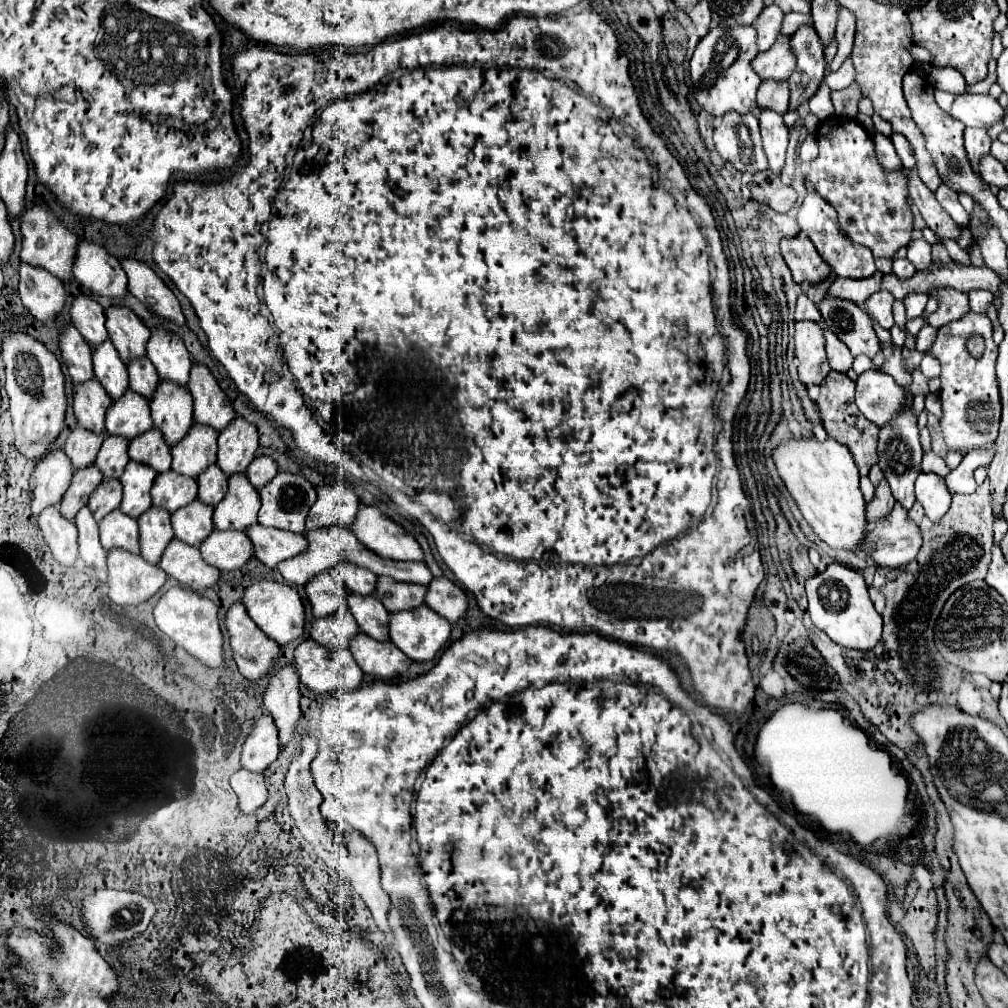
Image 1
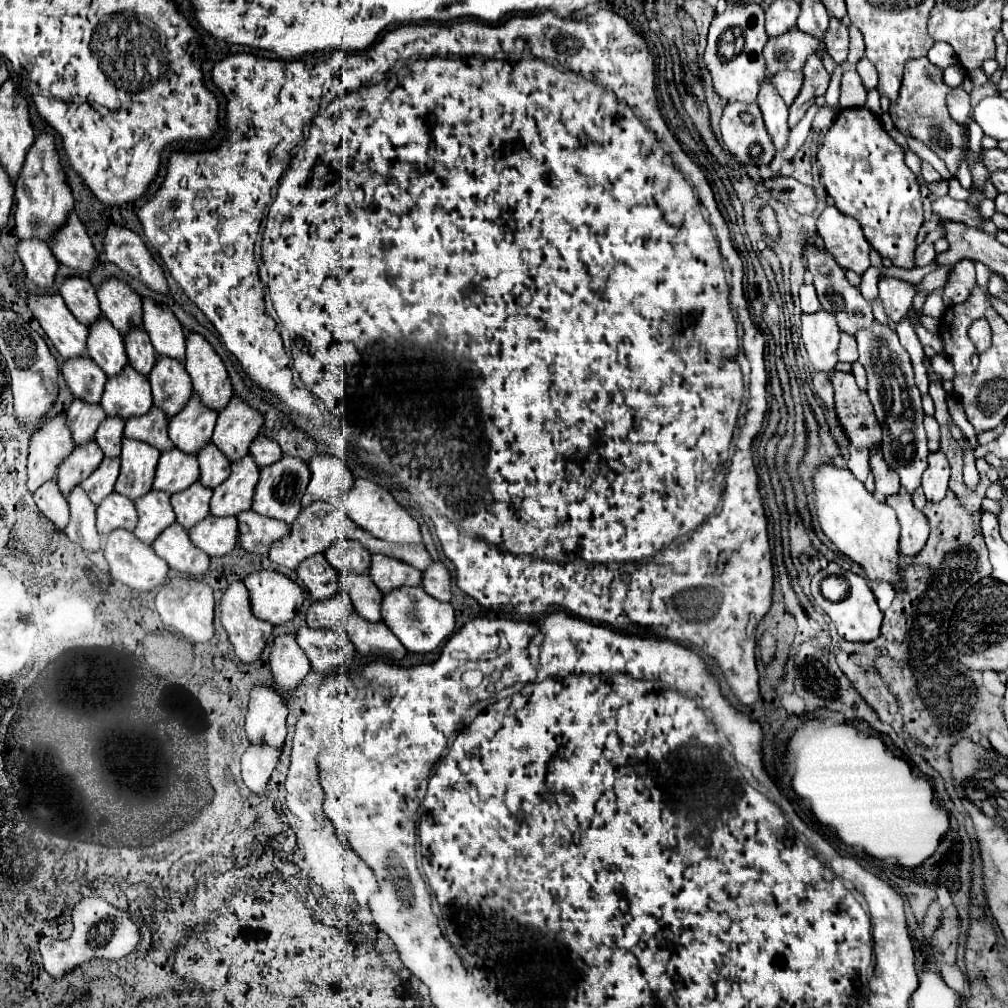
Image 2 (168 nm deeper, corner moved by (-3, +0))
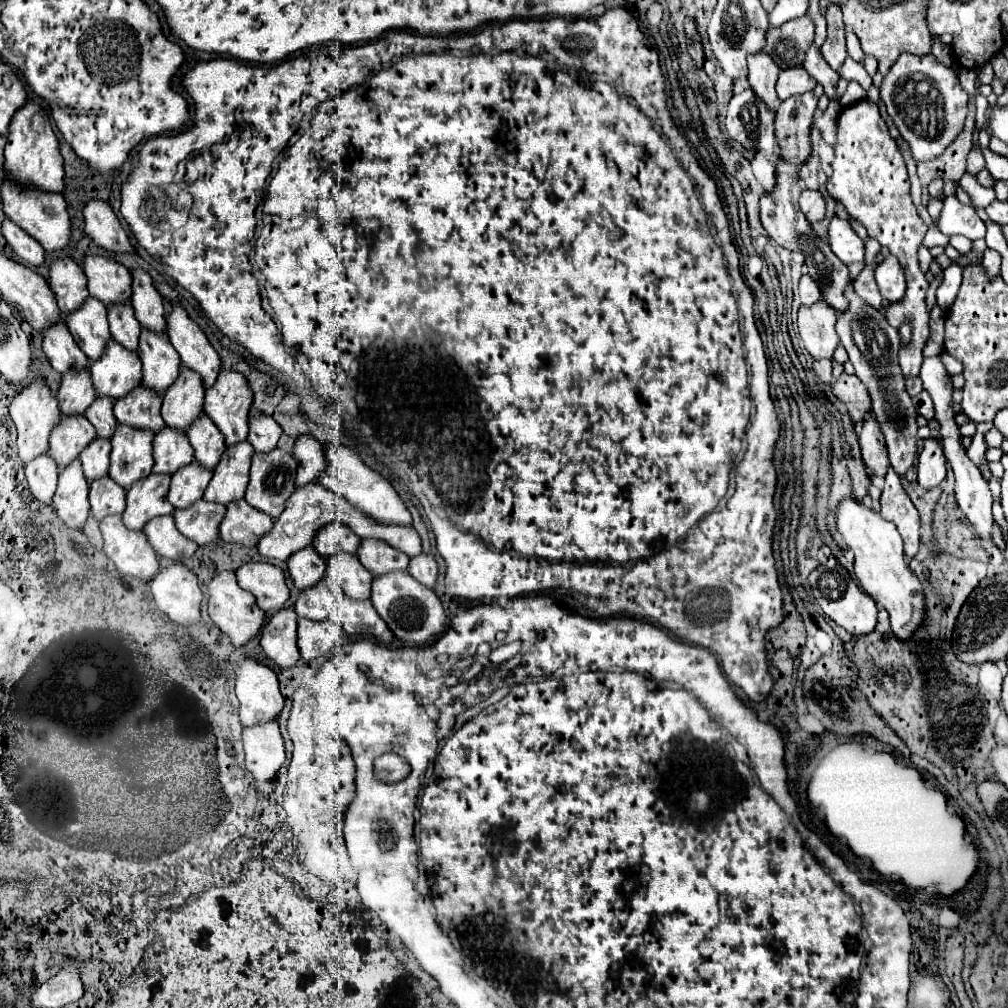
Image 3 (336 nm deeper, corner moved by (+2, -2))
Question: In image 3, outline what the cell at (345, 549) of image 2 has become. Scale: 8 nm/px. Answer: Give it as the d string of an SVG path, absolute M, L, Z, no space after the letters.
M330 523L328 527L320 529L314 537L314 549L324 559L330 559L340 551L356 555L358 547L360 547L360 537L356 537L348 527L344 527L344 523Z

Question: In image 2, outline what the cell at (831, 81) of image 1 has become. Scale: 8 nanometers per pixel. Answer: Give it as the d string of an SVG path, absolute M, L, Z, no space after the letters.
M849 69L843 75L841 81L841 97L839 97L839 105L845 107L863 107L867 101L865 97L865 85L859 77L859 73L855 69Z

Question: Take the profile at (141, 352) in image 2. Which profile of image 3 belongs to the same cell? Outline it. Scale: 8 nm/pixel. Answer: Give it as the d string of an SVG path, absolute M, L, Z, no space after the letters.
M118 305L108 309L108 323L110 335L128 351L138 351L138 341L142 327L134 317L134 309L130 305Z

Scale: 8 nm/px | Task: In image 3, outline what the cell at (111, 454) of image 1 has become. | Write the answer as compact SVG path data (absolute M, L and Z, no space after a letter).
M98 397L84 413L84 417L94 425L96 435L100 439L110 439L116 431L116 417L112 415L112 407L114 407L112 399Z

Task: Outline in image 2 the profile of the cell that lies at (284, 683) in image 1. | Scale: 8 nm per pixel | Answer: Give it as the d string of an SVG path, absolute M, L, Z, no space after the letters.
M295 633L275 637L271 649L271 671L275 677L275 689L283 697L287 697L287 693L293 691L311 671L305 651L295 641Z

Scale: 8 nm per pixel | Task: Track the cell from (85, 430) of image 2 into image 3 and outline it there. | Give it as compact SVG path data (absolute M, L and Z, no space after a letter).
M70 371L62 377L60 391L58 391L58 403L60 411L64 415L82 415L96 399L96 393L92 389L90 371Z

